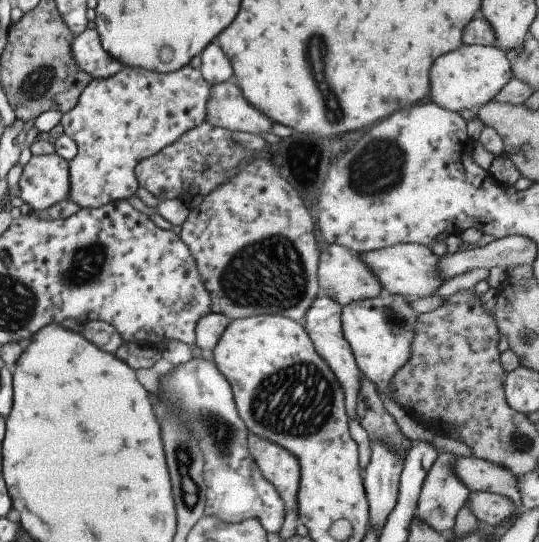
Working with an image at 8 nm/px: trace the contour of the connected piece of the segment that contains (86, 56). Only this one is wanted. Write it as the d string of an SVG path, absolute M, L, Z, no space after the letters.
M85 28L80 34L73 36L70 54L74 66L78 66L78 70L86 72L94 80L114 76L123 67L102 48L100 38L92 28Z

